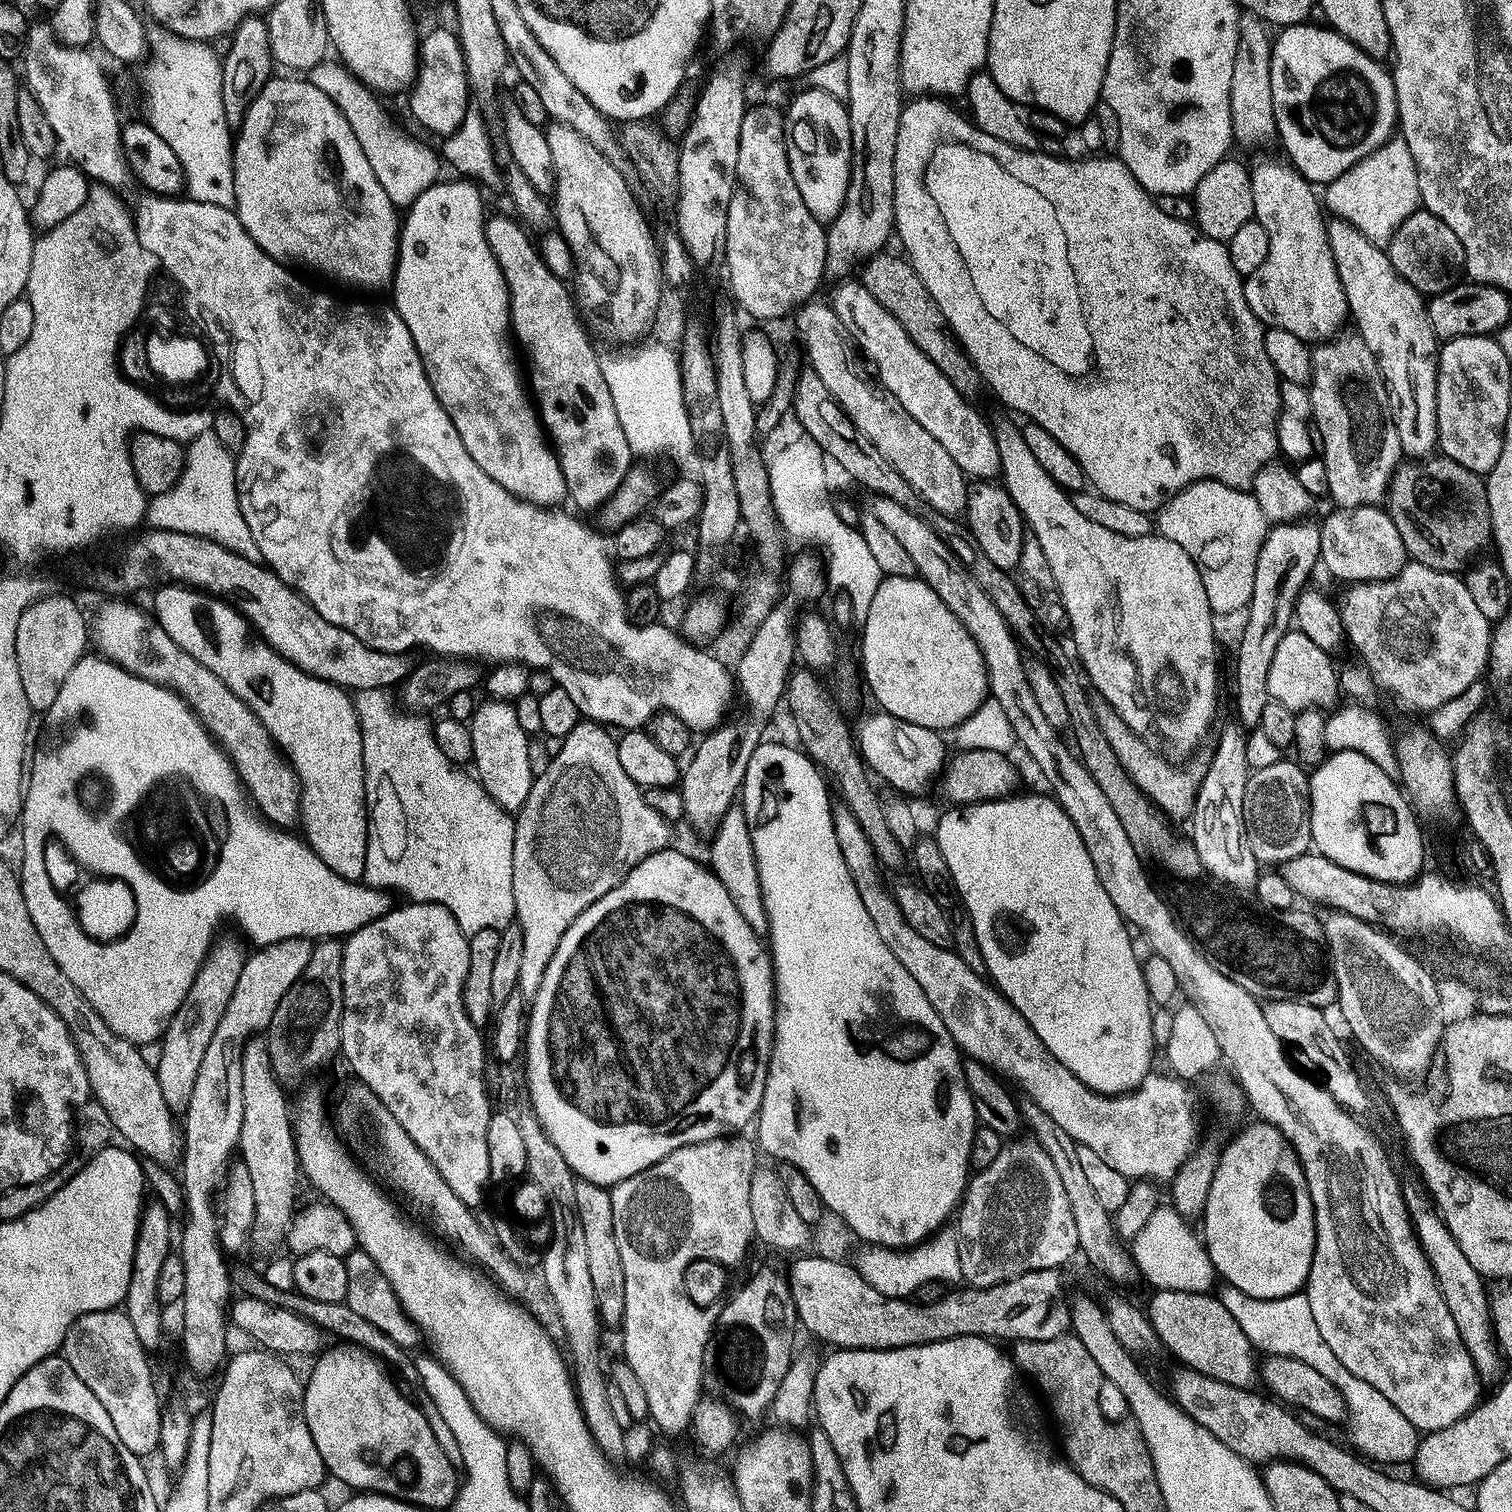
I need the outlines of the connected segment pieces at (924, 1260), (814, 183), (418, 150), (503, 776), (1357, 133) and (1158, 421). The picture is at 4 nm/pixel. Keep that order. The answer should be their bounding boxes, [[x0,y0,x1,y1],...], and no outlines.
[[854,1230,961,1298],[784,86,852,222],[310,60,441,209],[470,698,534,814],[1270,22,1398,186],[894,98,1282,514]]

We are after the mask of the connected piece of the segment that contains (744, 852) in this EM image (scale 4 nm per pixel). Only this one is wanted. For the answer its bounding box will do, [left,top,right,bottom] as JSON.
[710,804,768,935]

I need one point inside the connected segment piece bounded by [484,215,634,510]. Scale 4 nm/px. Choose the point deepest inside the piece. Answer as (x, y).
(576, 412)

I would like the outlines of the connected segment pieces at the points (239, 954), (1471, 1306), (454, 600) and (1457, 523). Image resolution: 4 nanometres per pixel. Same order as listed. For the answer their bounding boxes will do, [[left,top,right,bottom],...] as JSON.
[[154,939,246,1114],[1410,1208,1502,1382],[134,194,734,734],[1386,454,1493,573]]

